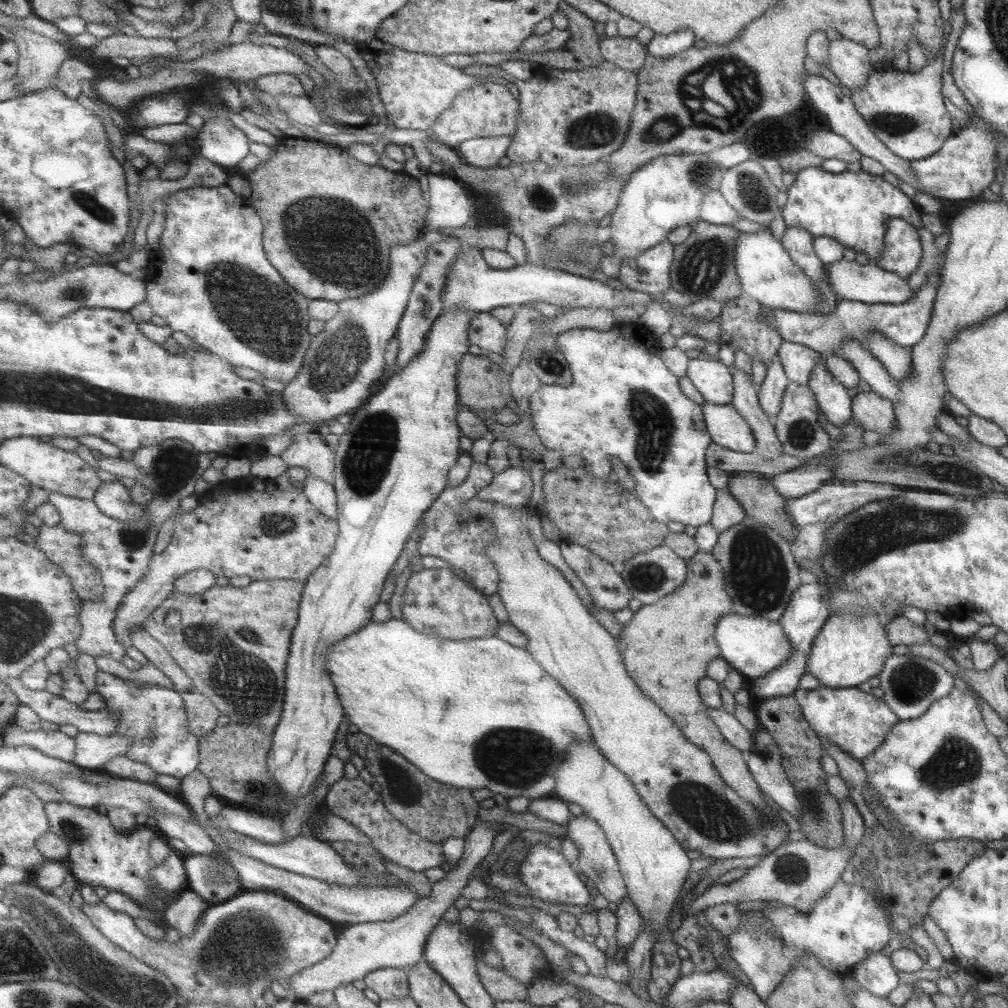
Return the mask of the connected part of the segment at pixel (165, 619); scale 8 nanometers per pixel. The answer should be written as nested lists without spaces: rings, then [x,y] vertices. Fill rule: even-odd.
[[[271,579],[254,580],[245,588],[231,584],[215,585],[205,594],[174,592],[151,614],[144,627],[167,647],[177,664],[193,679],[198,690],[208,696],[218,706],[220,713],[228,716],[230,722],[245,724],[247,721],[247,724],[263,726],[263,730],[267,730],[271,736],[282,721],[287,662],[290,661],[292,637],[299,622],[305,590],[306,582],[303,581]],[[171,614],[179,614],[178,624],[177,620],[169,622]]]

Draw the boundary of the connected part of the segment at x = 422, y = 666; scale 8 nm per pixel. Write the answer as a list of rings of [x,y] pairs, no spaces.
[[[393,618],[387,622],[371,621],[371,624],[363,627],[359,632],[343,637],[343,640],[335,641],[335,645],[331,645],[331,656],[327,657],[327,670],[331,672],[331,678],[338,687],[339,696],[343,700],[346,716],[349,716],[356,731],[367,735],[370,740],[393,748],[407,760],[419,766],[427,776],[460,789],[487,788],[493,794],[502,794],[509,798],[538,799],[554,796],[559,786],[559,768],[563,766],[567,749],[579,742],[591,742],[592,740],[590,724],[586,722],[586,716],[583,714],[582,707],[579,706],[578,699],[557,678],[553,678],[547,672],[546,667],[529,650],[513,646],[497,635],[455,641],[419,632],[404,618]]]

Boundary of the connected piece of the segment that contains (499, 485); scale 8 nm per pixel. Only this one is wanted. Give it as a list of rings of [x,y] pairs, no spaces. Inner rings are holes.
[[[510,467],[501,474],[496,474],[495,481],[483,488],[476,498],[526,508],[531,496],[533,496],[533,480],[529,468]]]

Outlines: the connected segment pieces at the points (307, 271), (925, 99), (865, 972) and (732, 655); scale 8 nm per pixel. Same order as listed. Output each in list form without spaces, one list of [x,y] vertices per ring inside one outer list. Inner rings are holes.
[[[284,136],[275,149],[277,153],[273,159],[261,162],[255,170],[244,175],[244,178],[251,184],[249,203],[262,216],[266,226],[264,230],[264,248],[271,263],[281,272],[283,278],[295,287],[295,290],[299,290],[301,294],[305,294],[307,298],[312,300],[335,300],[335,302],[340,303],[345,298],[359,298],[376,291],[387,280],[387,275],[391,270],[391,249],[399,243],[407,245],[417,240],[426,230],[426,218],[430,205],[427,205],[427,199],[425,199],[417,174],[414,178],[414,173],[389,171],[381,165],[363,164],[346,148],[317,139]]]
[[[936,58],[915,73],[899,71],[895,68],[871,70],[867,75],[867,81],[861,89],[849,92],[851,102],[857,110],[857,114],[869,126],[871,133],[877,137],[893,154],[903,160],[914,161],[931,156],[937,152],[943,141],[951,136],[951,119],[943,106],[941,96],[941,71],[943,69],[942,58]]]
[[[881,952],[869,954],[854,965],[850,974],[860,988],[878,998],[887,996],[900,982],[896,969],[890,964],[889,958]]]
[[[727,613],[717,619],[715,642],[717,642],[721,657],[728,662],[731,669],[752,679],[758,679],[767,672],[777,669],[791,653],[789,640],[778,621],[739,616],[735,613]]]

